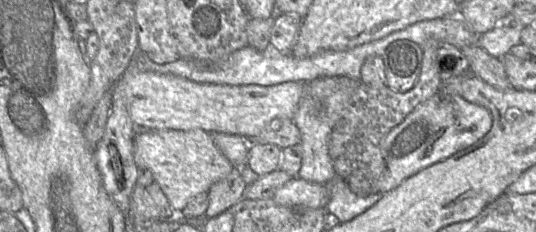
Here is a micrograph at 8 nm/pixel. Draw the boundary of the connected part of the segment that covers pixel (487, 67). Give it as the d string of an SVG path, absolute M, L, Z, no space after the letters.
M479 45L467 46L461 52L467 58L469 70L473 75L498 89L514 89L510 84L501 59L491 56Z

